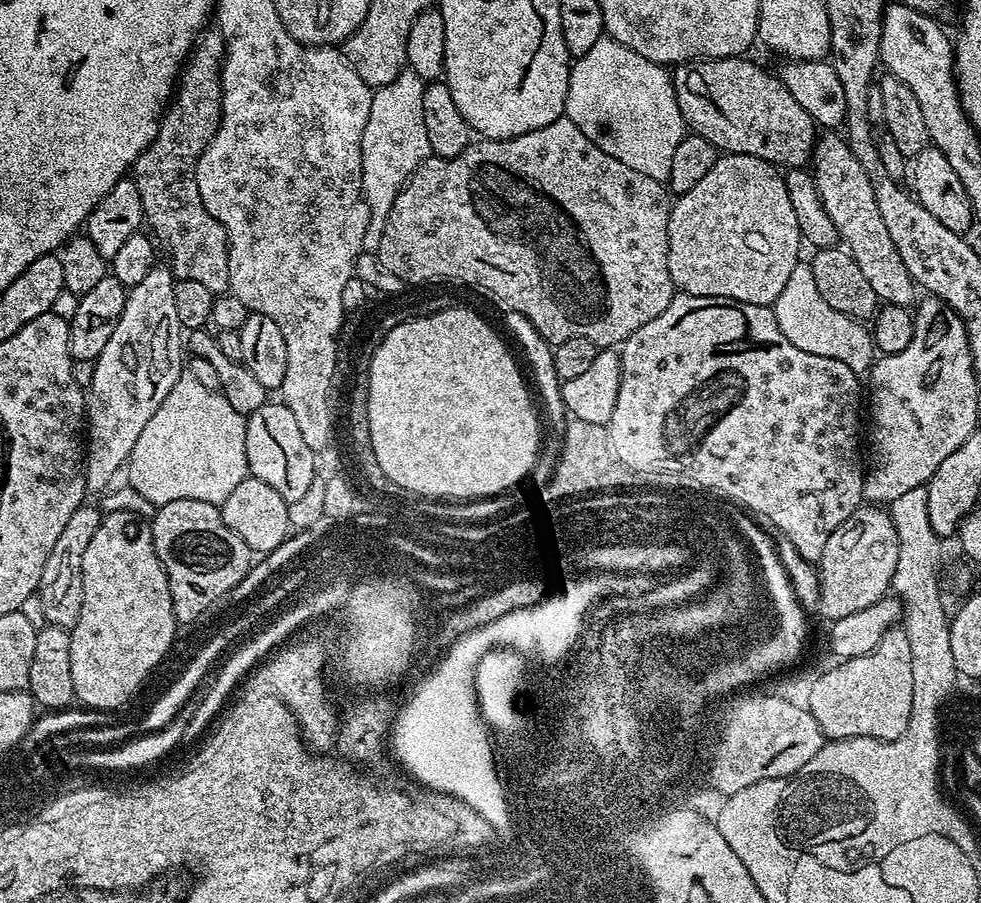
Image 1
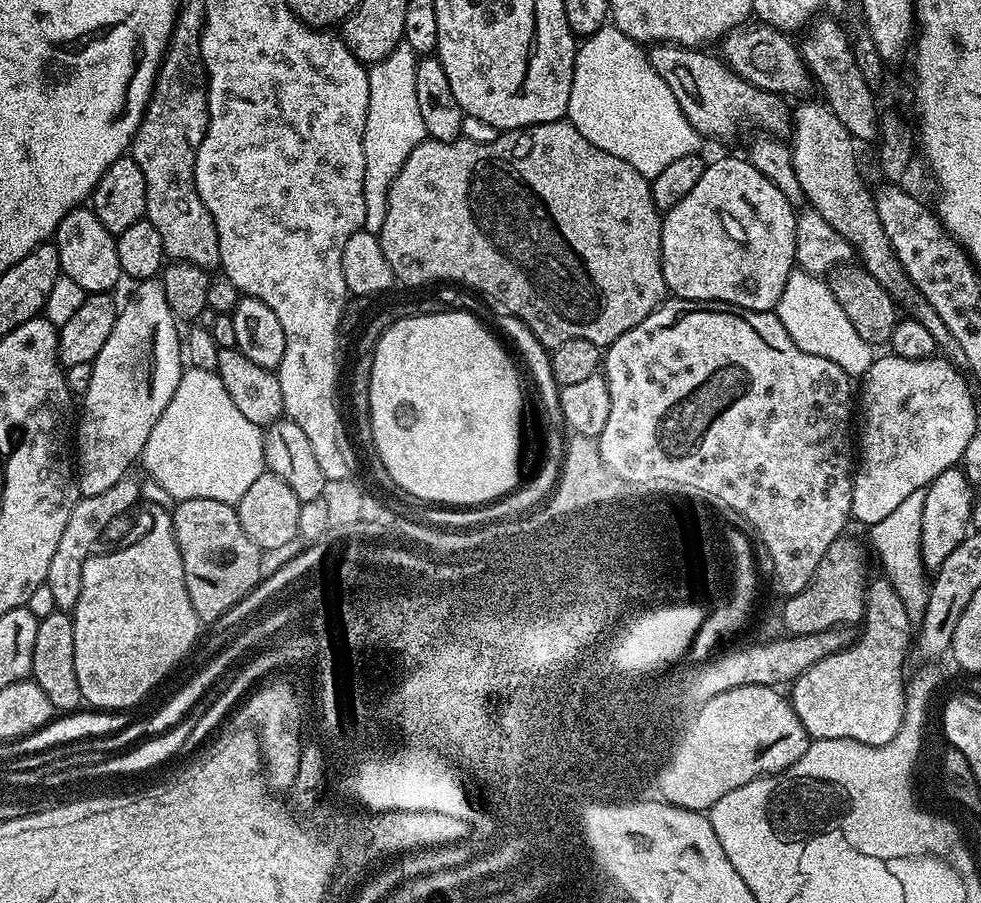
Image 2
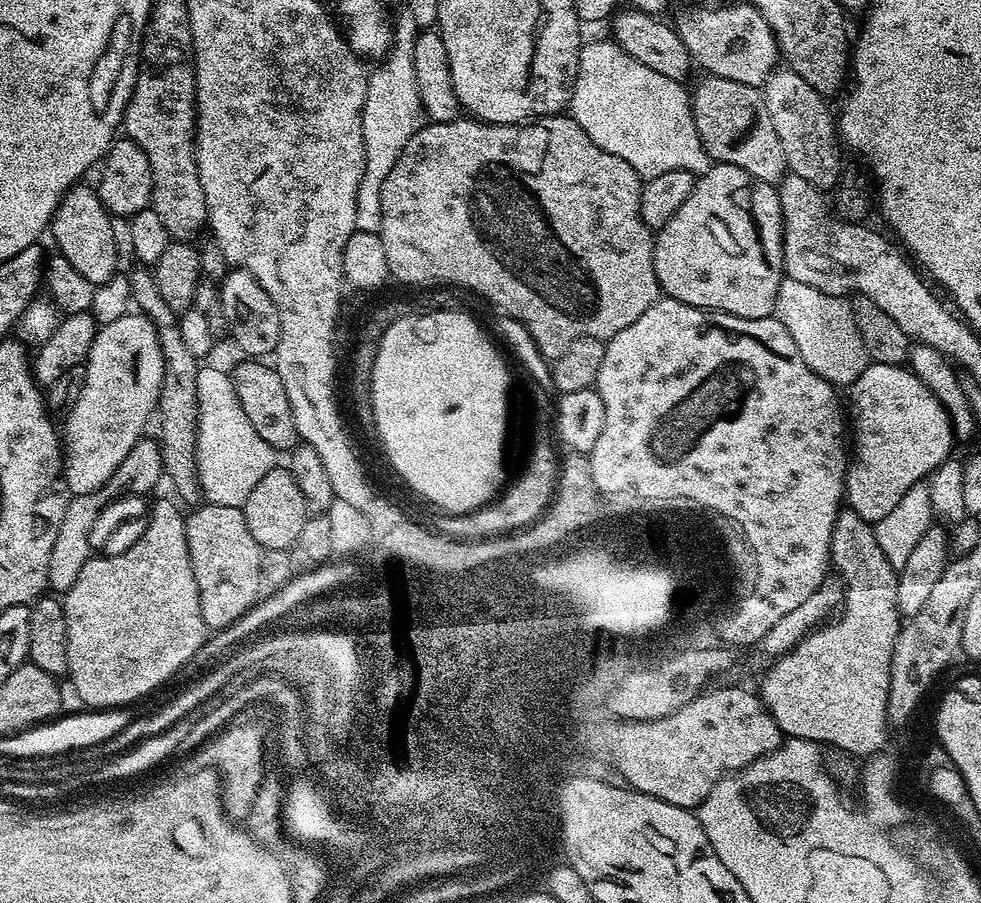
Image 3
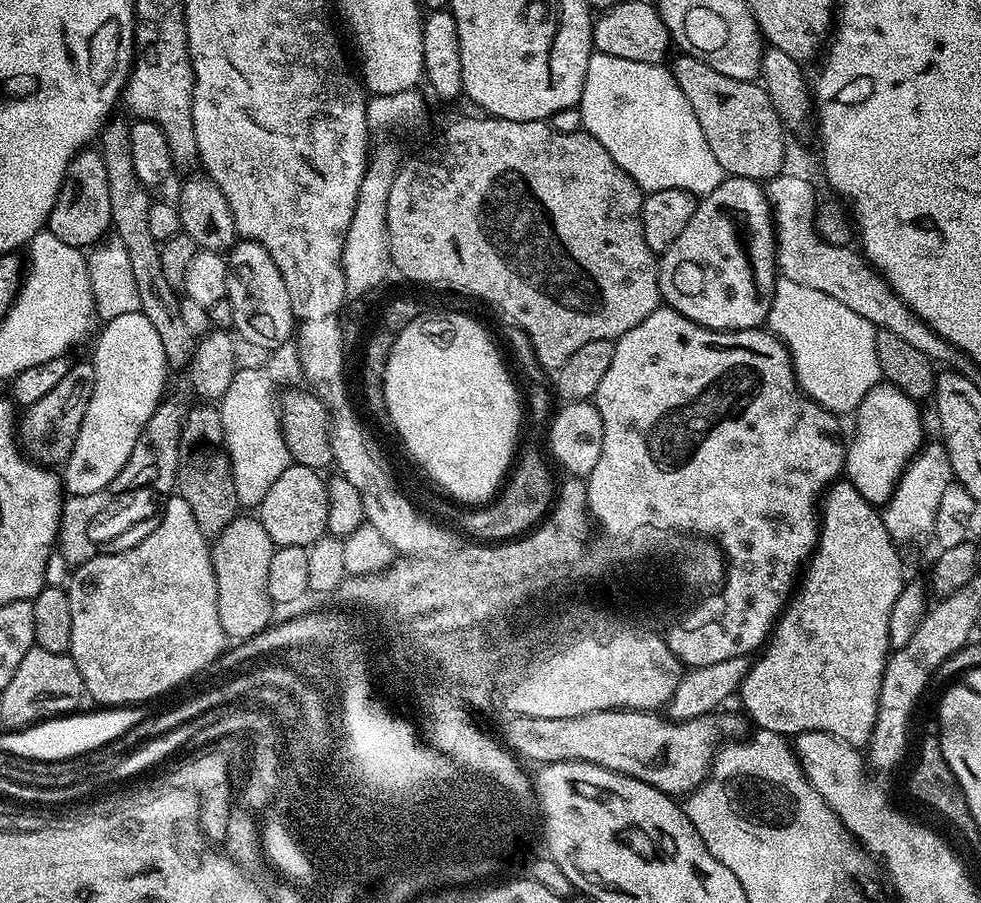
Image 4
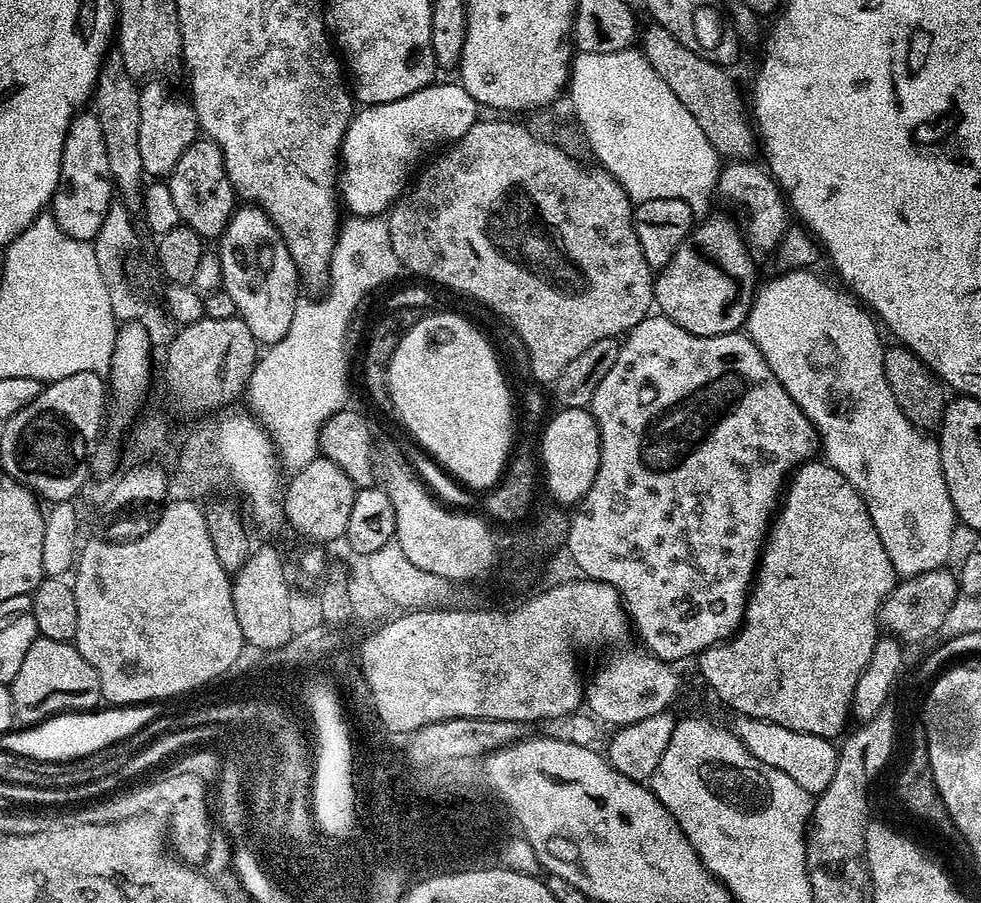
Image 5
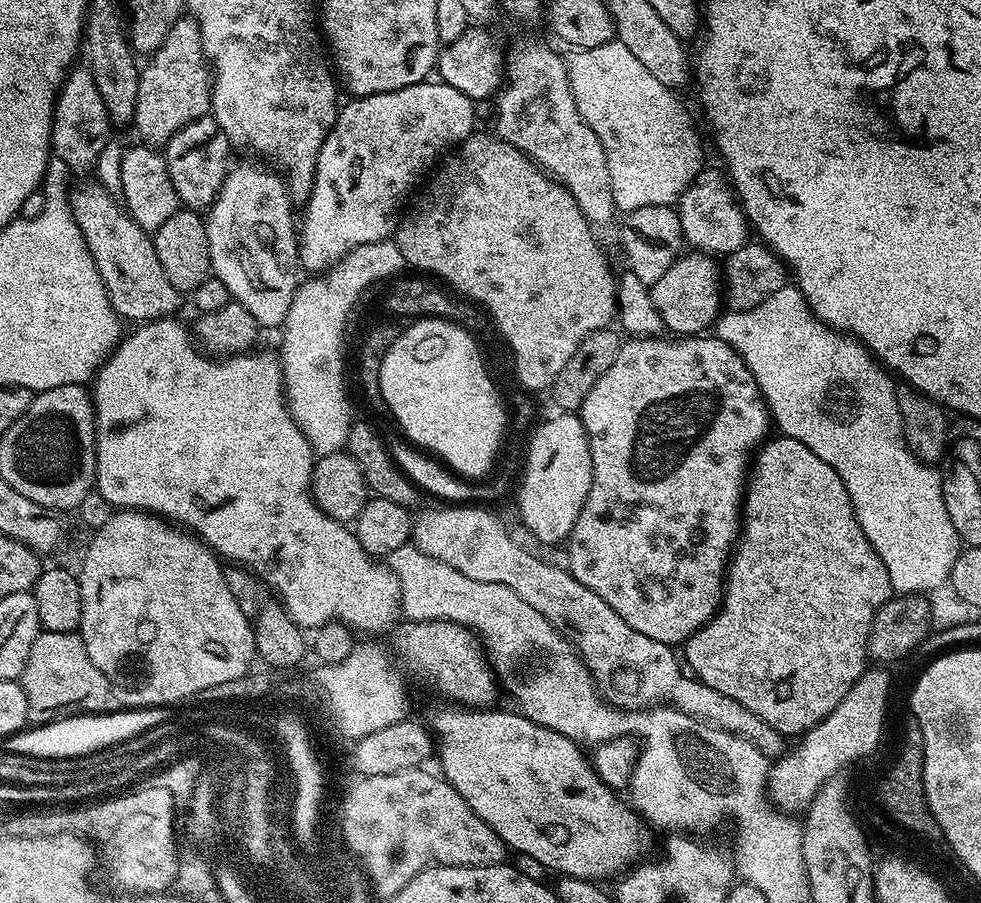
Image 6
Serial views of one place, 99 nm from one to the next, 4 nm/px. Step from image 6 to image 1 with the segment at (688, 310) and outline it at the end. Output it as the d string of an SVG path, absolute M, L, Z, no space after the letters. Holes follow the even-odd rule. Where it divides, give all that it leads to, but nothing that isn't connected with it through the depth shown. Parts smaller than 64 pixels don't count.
M724 154L710 166L710 171L690 190L679 193L672 204L672 213L668 223L668 241L670 242L670 278L681 293L689 296L713 296L714 298L730 298L738 302L751 304L775 305L778 294L782 294L782 286L790 279L790 273L796 264L801 263L800 244L802 237L798 230L798 218L794 214L794 205L790 202L790 194L786 190L781 169L769 160L754 158L750 154Z

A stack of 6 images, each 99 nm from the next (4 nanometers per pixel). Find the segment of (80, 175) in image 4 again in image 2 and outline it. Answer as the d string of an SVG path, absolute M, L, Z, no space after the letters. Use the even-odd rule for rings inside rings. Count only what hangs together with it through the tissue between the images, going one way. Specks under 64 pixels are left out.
M81 206L70 210L56 228L54 243L60 259L60 270L71 281L78 283L88 294L108 294L122 280L116 236L92 212L91 207Z

